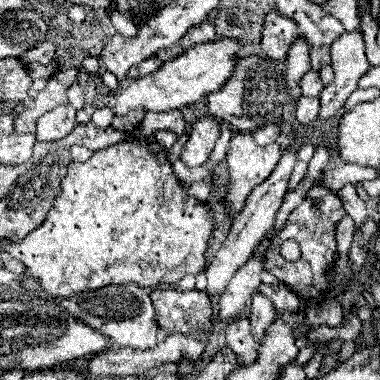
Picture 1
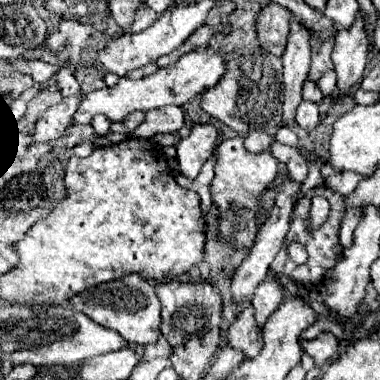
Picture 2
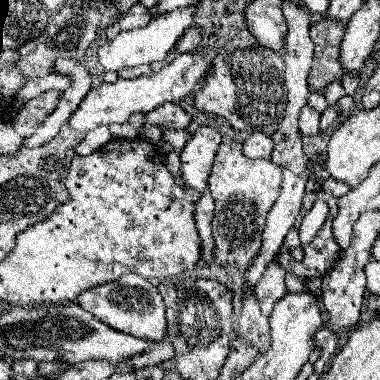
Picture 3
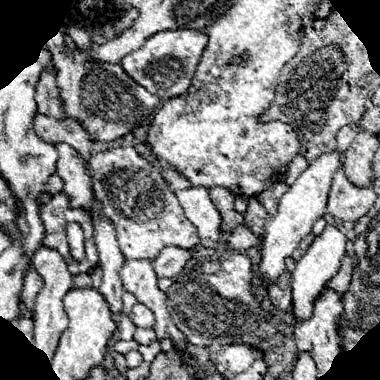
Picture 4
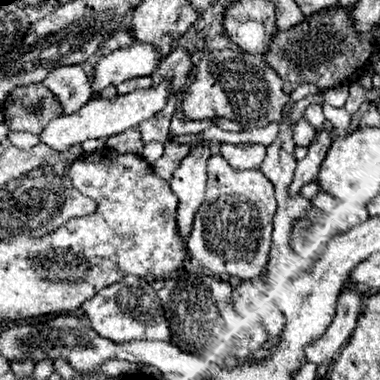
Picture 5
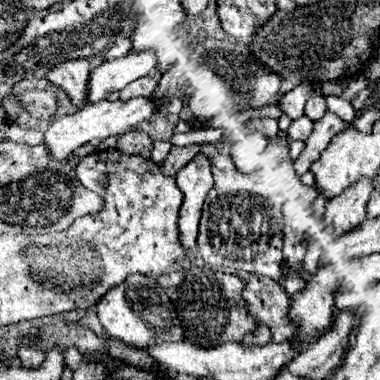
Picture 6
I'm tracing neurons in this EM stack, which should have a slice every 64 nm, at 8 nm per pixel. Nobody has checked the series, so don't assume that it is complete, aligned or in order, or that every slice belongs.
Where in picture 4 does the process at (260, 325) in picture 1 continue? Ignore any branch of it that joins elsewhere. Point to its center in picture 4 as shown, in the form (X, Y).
(71, 169)

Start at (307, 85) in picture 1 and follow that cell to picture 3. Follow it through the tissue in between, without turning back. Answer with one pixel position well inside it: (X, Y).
(316, 100)

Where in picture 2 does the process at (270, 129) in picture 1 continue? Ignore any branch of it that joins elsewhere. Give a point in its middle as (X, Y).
(258, 141)

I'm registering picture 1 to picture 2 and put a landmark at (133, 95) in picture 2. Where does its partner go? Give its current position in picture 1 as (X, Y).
(132, 95)

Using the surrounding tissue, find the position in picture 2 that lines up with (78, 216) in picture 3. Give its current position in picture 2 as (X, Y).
(79, 216)

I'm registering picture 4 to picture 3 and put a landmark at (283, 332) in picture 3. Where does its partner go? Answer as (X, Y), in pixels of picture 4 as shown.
(31, 136)

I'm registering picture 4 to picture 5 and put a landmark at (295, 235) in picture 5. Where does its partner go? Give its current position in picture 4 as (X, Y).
(81, 227)

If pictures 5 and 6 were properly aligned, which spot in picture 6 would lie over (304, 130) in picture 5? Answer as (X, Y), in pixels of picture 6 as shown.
(305, 121)

